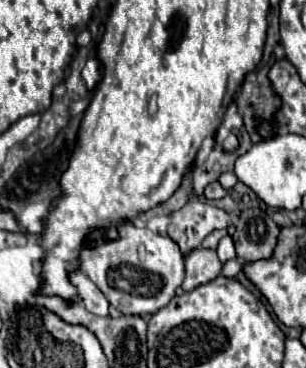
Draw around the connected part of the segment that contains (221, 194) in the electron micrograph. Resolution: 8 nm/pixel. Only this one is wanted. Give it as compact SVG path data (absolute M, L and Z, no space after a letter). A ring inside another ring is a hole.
M216 182L216 184L210 184L210 186L204 190L204 196L206 196L208 200L220 200L220 198L226 198L226 196L228 196L228 190L224 190L224 188L220 186L220 182Z

